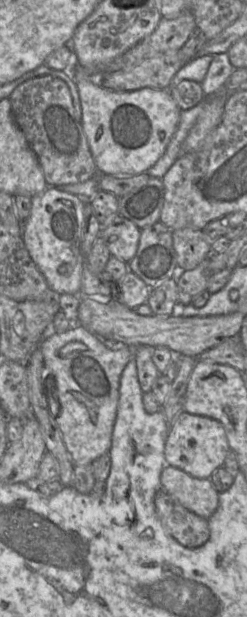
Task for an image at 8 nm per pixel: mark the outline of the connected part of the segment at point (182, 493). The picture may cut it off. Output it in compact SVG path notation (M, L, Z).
M165 465L162 470L161 489L204 519L209 519L219 504L219 492L210 479L193 477L170 465Z

